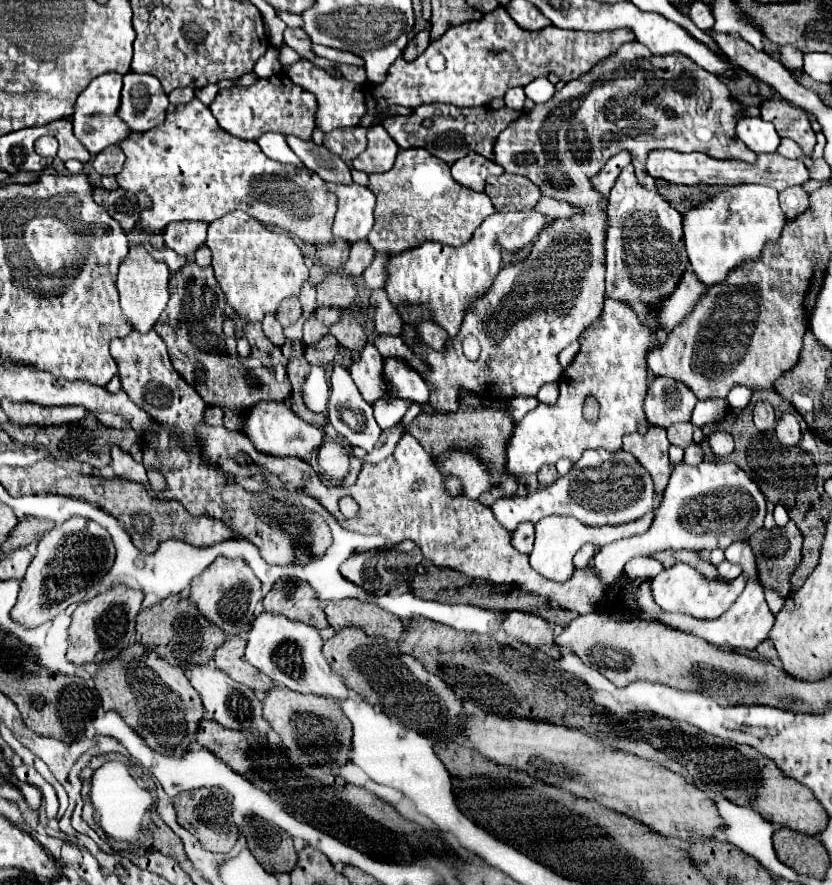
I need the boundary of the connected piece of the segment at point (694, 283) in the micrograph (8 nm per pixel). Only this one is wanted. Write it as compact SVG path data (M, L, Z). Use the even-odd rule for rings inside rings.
M686 271L676 291L662 303L658 321L664 327L664 331L672 331L672 327L676 327L694 309L704 291L706 285L700 283L692 271Z

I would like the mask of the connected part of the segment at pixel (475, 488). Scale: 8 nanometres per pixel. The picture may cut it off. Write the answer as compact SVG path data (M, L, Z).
M450 451L436 459L442 475L456 475L464 483L464 495L478 499L480 493L492 489L488 467L470 451Z

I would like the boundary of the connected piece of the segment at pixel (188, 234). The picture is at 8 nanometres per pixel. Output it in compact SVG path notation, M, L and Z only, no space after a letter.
M176 221L164 229L166 247L180 255L190 255L206 243L206 223L202 221Z

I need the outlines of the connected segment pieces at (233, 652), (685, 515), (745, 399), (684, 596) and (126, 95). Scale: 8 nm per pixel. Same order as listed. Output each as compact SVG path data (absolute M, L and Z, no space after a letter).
M234 635L224 641L222 647L216 649L214 655L214 665L224 671L230 679L250 687L252 691L270 691L276 683L268 679L264 673L256 671L246 659L244 659L244 647L246 643L242 641L240 635Z
M704 461L698 467L678 463L674 473L670 475L670 483L666 487L664 501L656 511L656 519L652 523L652 527L642 535L634 535L634 537L604 545L594 559L596 573L600 575L600 579L604 579L604 585L608 587L618 579L619 575L622 575L624 563L630 561L632 557L648 557L648 555L654 555L664 549L674 549L674 551L688 549L688 551L696 551L696 553L700 553L704 549L712 551L716 547L726 549L734 541L746 541L756 529L760 529L764 523L764 515L766 515L766 499L764 499L762 491L738 465L724 463L724 461L712 461L712 463Z
M736 385L730 393L728 393L728 405L732 407L732 409L744 409L744 407L748 407L748 403L750 403L750 399L752 399L752 393L754 393L754 389L750 389L750 387L744 387L744 385Z
M678 563L668 571L658 573L650 581L650 587L652 587L652 597L656 599L656 605L664 611L680 611L696 619L716 619L736 601L736 597L744 589L744 583L746 583L746 575L740 575L734 581L710 581L696 569L684 563Z
M134 71L124 75L122 105L118 115L134 133L144 133L160 125L166 117L168 103L168 95L154 75Z

